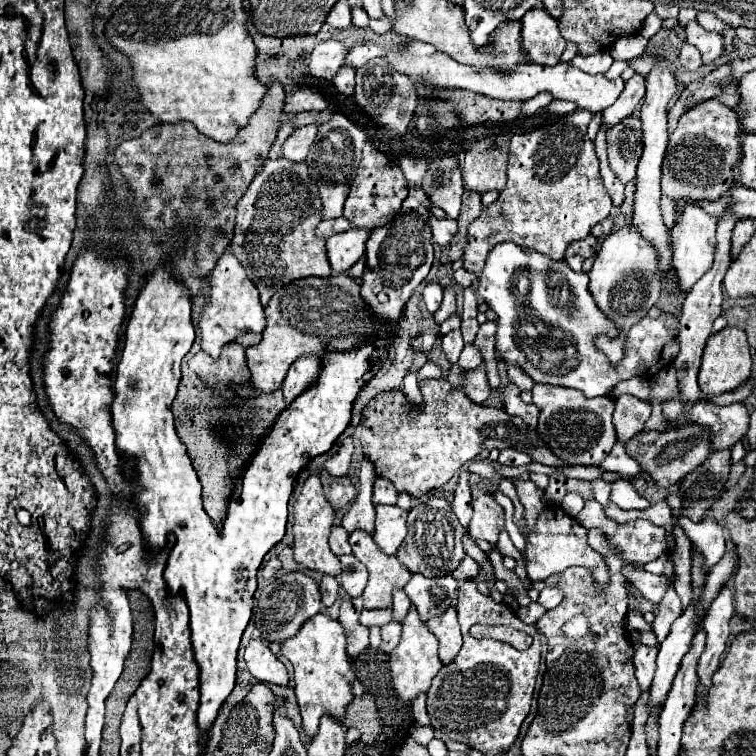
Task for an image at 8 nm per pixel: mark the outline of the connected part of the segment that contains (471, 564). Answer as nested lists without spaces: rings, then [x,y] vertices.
[[[469,556],[460,562],[459,566],[451,572],[451,575],[456,580],[472,579],[473,576],[477,576],[481,571],[479,565]]]

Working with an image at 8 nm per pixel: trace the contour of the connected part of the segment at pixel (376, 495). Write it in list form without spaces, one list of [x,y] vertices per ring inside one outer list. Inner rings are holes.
[[[377,476],[373,486],[373,504],[395,504],[397,502],[397,490],[391,484],[391,480]]]

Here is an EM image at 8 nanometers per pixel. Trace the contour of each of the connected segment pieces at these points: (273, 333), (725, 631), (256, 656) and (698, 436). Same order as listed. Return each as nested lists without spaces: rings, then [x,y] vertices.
[[[333,274],[329,278],[303,278],[279,288],[265,306],[265,318],[267,326],[263,330],[263,340],[247,348],[251,386],[259,388],[261,392],[273,392],[281,388],[289,366],[301,354],[311,352],[323,356],[327,350],[351,350],[351,346],[363,338],[363,330],[367,330],[367,314],[363,314],[363,302],[359,302],[359,280],[349,278],[349,274]]]
[[[723,586],[719,594],[713,598],[709,612],[703,620],[703,628],[707,630],[707,646],[699,662],[699,690],[697,696],[707,692],[709,676],[719,668],[719,658],[727,646],[729,638],[729,620],[733,616],[733,592],[729,586]]]
[[[249,640],[245,648],[245,664],[259,682],[287,686],[289,678],[285,664],[269,650],[263,640]]]
[[[685,424],[679,428],[671,428],[669,432],[651,432],[651,434],[637,434],[625,444],[627,454],[641,466],[645,474],[649,474],[657,484],[661,486],[671,486],[679,482],[687,472],[693,472],[699,468],[711,454],[711,432],[705,426],[695,426],[695,424]]]

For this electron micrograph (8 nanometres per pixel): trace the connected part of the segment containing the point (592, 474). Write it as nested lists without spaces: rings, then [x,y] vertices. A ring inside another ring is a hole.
[[[584,465],[561,467],[558,471],[565,474],[565,476],[567,477],[579,478],[587,481],[593,481],[594,479],[598,478],[601,474],[601,469],[598,466]]]

